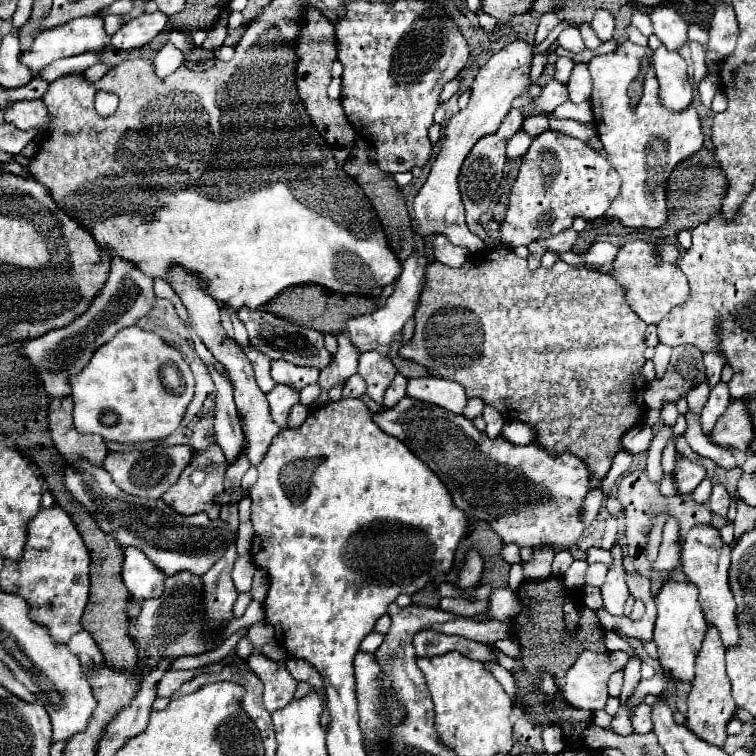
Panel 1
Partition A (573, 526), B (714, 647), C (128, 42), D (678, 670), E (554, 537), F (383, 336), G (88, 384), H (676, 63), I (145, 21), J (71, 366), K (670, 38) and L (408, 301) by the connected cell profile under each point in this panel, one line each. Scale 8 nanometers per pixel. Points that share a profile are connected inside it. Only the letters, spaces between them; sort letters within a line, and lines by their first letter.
A E
B
C I
D
F L
G
H
J
K

